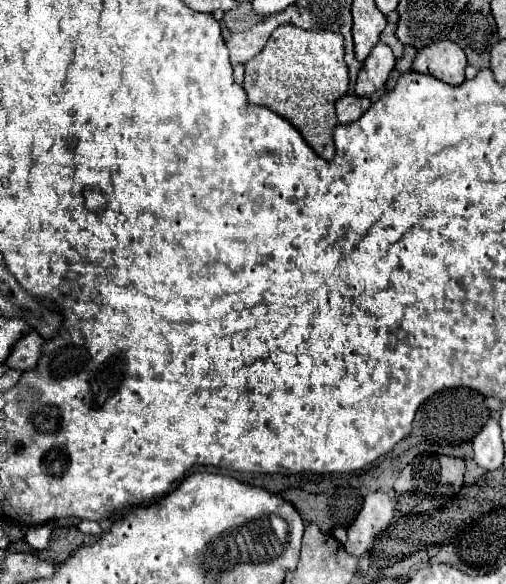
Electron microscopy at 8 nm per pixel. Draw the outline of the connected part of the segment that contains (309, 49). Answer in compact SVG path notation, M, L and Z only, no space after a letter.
M280 26L272 32L264 50L244 66L244 90L250 104L268 106L286 118L304 136L306 144L326 160L334 156L332 130L338 124L334 104L348 90L342 40L340 32Z

